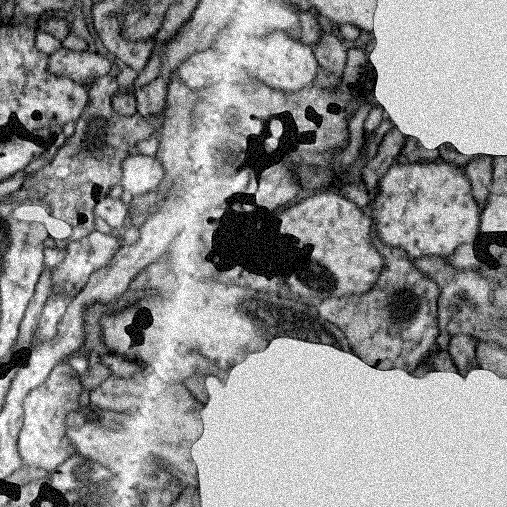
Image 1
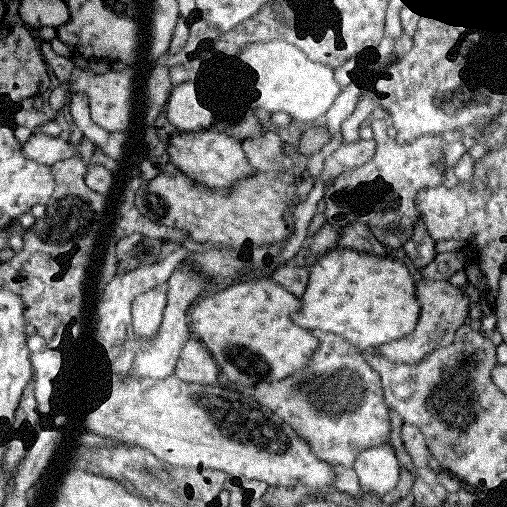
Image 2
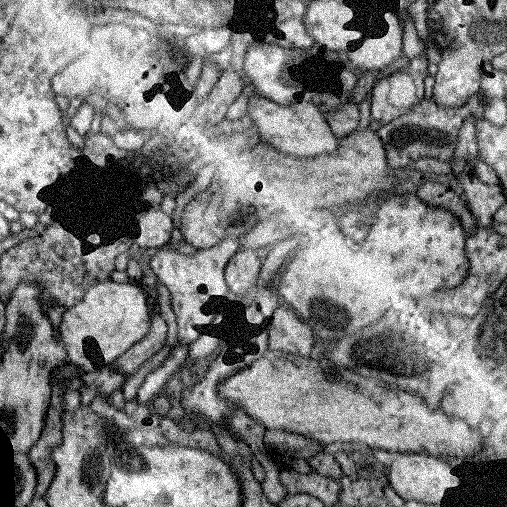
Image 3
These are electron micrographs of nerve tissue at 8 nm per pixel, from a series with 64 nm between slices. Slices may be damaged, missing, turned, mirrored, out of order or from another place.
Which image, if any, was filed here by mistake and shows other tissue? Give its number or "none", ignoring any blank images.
none

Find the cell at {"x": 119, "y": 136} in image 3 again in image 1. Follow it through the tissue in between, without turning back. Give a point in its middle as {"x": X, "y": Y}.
{"x": 124, "y": 104}

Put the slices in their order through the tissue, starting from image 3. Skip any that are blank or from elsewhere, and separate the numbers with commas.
3, 2, 1

